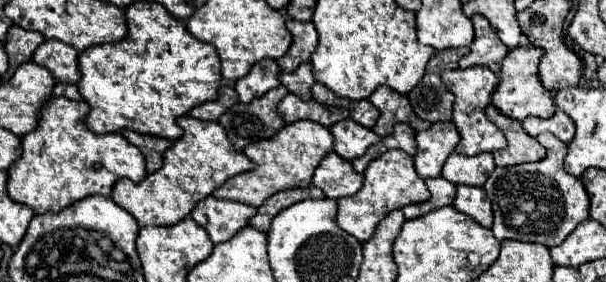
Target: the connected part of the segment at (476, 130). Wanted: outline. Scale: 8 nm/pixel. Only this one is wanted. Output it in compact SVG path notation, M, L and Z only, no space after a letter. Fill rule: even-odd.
M469 67L469 69L453 69L441 73L445 87L455 95L453 103L453 123L459 129L461 141L455 151L461 155L479 155L483 151L497 151L507 145L505 135L487 119L485 107L491 103L491 95L499 83L499 77L485 67Z

